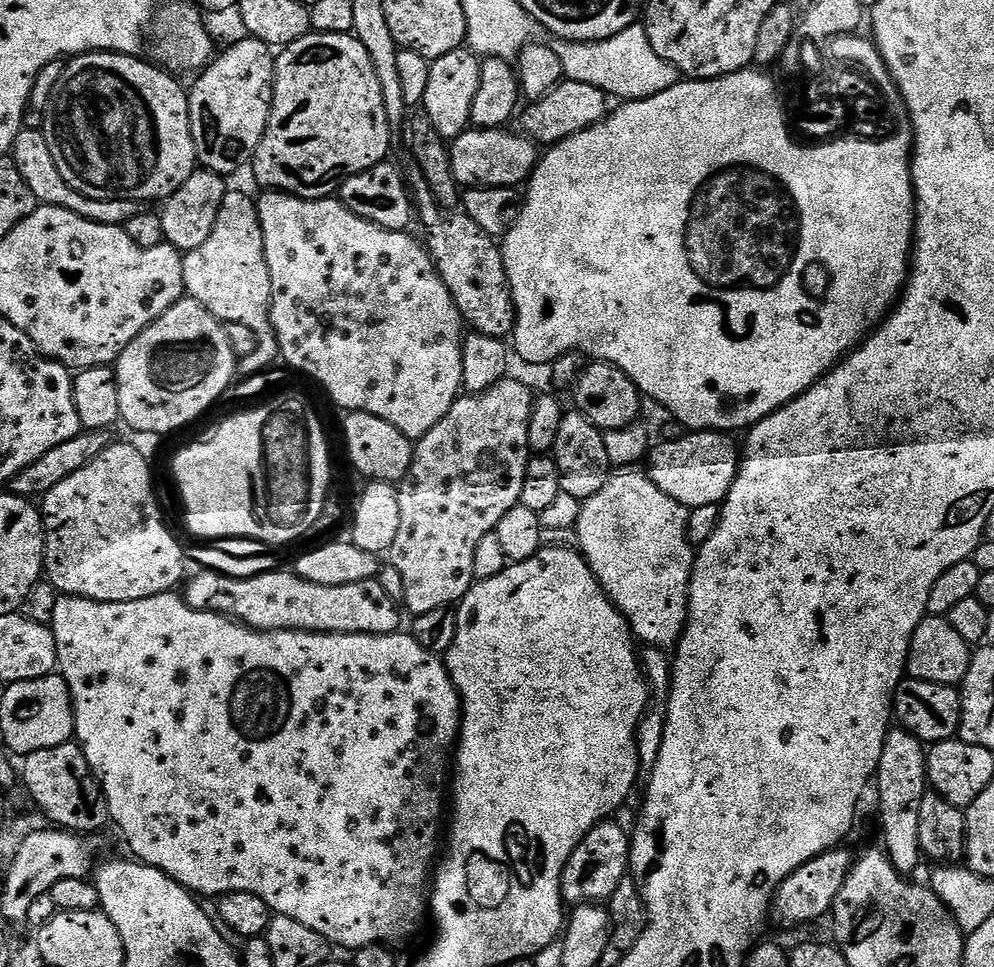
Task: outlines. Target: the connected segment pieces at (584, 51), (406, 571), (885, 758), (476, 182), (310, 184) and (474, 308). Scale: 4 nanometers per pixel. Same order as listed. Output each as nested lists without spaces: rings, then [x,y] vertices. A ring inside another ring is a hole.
[[[643,23],[631,24],[626,30],[605,40],[566,40],[555,45],[558,58],[562,58],[564,75],[570,80],[590,82],[598,90],[608,93],[609,97],[621,96],[621,101],[650,98],[670,86],[679,84],[682,73],[666,58],[658,58],[658,50],[650,46]]]
[[[512,379],[499,380],[484,392],[461,395],[450,406],[446,418],[415,441],[412,465],[398,484],[398,535],[390,553],[391,567],[402,574],[403,607],[408,607],[413,617],[459,605],[474,583],[474,550],[478,550],[478,542],[496,530],[506,510],[520,503],[530,459],[528,431],[534,392],[522,381]]]
[[[896,726],[891,729],[882,746],[882,758],[878,762],[878,770],[874,777],[874,788],[880,791],[880,832],[884,835],[883,851],[887,852],[892,865],[900,875],[908,878],[919,864],[922,864],[920,839],[918,838],[918,813],[922,811],[922,798],[930,791],[928,783],[928,753],[925,745],[914,738],[903,728]]]
[[[469,128],[451,141],[451,170],[461,187],[519,187],[536,169],[540,150],[536,142],[523,133],[512,134],[507,129]]]
[[[315,30],[307,36],[298,38],[298,42],[279,49],[276,61],[276,81],[272,84],[272,109],[264,137],[256,147],[256,155],[250,161],[250,169],[261,184],[261,189],[287,192],[290,196],[301,196],[303,200],[322,200],[331,197],[348,177],[365,172],[385,163],[389,159],[388,151],[392,148],[394,129],[388,124],[386,118],[386,102],[382,102],[382,86],[378,82],[378,74],[374,74],[374,62],[370,62],[370,54],[366,54],[366,46],[356,40],[355,35],[347,32],[317,32]]]
[[[409,167],[406,183],[418,213],[418,224],[424,227],[428,235],[426,247],[436,264],[446,290],[454,298],[463,323],[469,324],[472,332],[481,332],[487,336],[508,338],[513,335],[516,326],[516,301],[514,288],[504,268],[504,254],[501,245],[474,222],[463,210],[445,210],[430,194],[430,186],[418,167]]]

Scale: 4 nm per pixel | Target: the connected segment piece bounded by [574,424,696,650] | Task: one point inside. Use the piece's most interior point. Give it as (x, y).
(634, 536)

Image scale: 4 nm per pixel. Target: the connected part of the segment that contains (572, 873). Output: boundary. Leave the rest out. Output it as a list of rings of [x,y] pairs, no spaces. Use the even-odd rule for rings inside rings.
[[[601,822],[592,828],[569,858],[560,882],[560,895],[565,905],[596,906],[611,901],[614,890],[618,890],[620,883],[629,875],[632,855],[630,836],[612,823],[616,822]]]

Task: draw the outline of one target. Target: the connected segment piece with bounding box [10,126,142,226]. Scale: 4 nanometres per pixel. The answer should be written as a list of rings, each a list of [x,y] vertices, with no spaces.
[[[27,126],[21,128],[20,133],[16,135],[16,141],[12,144],[10,158],[18,166],[18,174],[22,174],[22,178],[26,178],[26,186],[30,186],[30,190],[34,190],[34,198],[41,205],[65,208],[71,212],[77,212],[80,216],[85,216],[87,220],[117,226],[123,226],[127,220],[134,218],[134,214],[142,211],[141,201],[99,200],[83,196],[78,190],[70,187],[66,178],[62,178],[62,174],[58,174],[58,165],[54,163],[54,154],[50,154],[50,146],[40,128]]]

